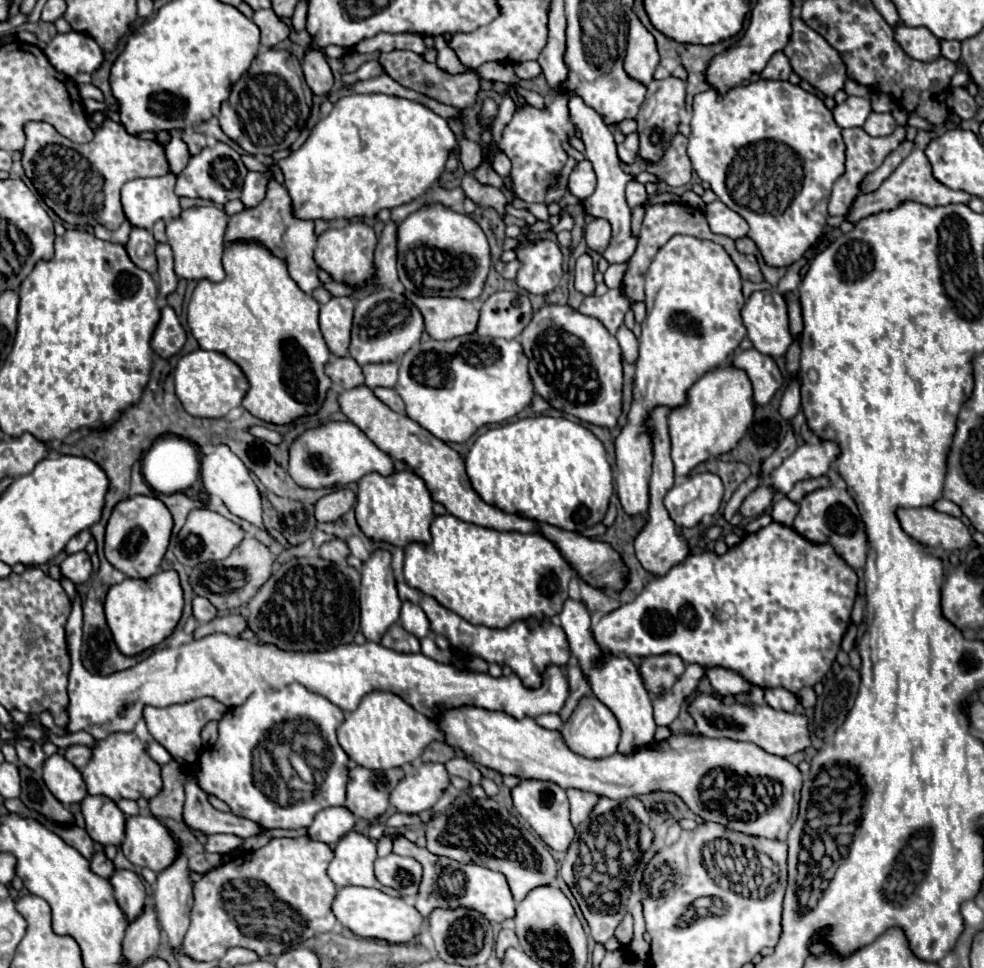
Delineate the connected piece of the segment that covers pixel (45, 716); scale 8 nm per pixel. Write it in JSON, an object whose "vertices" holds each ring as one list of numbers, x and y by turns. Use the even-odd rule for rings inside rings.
{"vertices":[[47,711,42,712,39,714,39,719,43,727,49,729,49,731,53,734,56,734,58,736,65,736,65,730,63,730,61,727,57,726,54,723,53,717,51,714]]}

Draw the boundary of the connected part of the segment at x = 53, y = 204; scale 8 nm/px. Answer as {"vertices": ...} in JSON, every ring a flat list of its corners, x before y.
{"vertices":[[104,120,100,128,94,132,94,140,88,144,74,144,68,138,60,136,54,126,46,122,28,122,24,126,26,132,26,146,22,150,22,166,26,176,32,180,34,188,42,196,44,204,64,222,74,226,96,226,102,224,108,230,116,230,124,220,122,204,120,204,120,188,134,178,154,178,168,174,168,162,164,156,164,148,156,140,140,140,130,136,122,124]]}

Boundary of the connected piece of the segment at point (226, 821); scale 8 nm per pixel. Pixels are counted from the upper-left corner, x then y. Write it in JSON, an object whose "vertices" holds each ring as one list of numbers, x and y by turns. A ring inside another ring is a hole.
{"vertices":[[192,774,186,776,186,802,182,810,184,824,190,830,204,832,204,834,236,834,240,838,248,838,260,834,262,828,252,820,240,818,236,814,218,812,210,802,208,796,200,790,196,778]]}

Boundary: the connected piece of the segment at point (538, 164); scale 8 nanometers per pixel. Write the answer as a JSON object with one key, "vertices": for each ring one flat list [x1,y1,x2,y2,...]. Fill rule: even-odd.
{"vertices":[[554,94,554,100,546,104,546,110,536,110,532,106,518,108,512,122,504,128,500,148,512,160,514,190,518,198,528,204,544,202,546,186,560,174,568,160,568,154,560,146,568,134,574,134,574,124,570,120,562,120,562,116,566,118,568,112,566,98,568,96,564,94]]}

